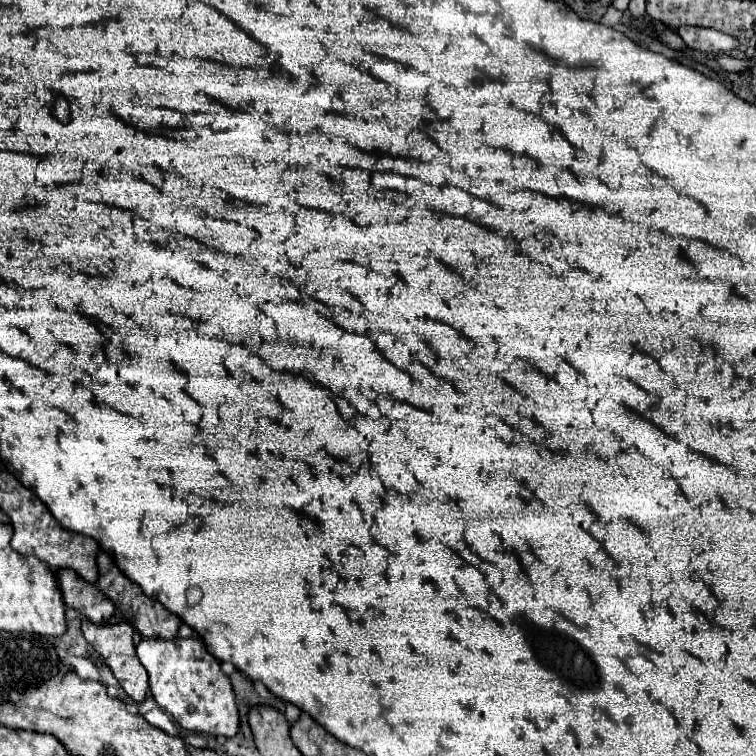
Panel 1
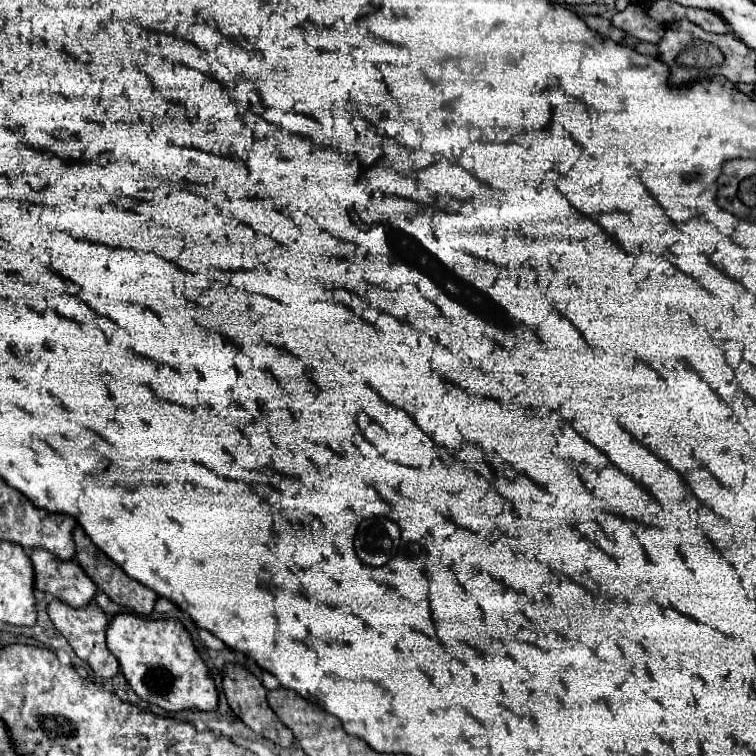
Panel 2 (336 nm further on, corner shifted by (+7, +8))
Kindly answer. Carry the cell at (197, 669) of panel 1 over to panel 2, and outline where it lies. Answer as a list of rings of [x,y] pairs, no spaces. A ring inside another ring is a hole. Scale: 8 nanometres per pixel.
[[[132,613],[116,615],[106,629],[108,649],[116,655],[120,671],[132,691],[146,703],[166,711],[214,711],[218,691],[206,663],[198,655],[190,633],[178,619],[146,619]]]

